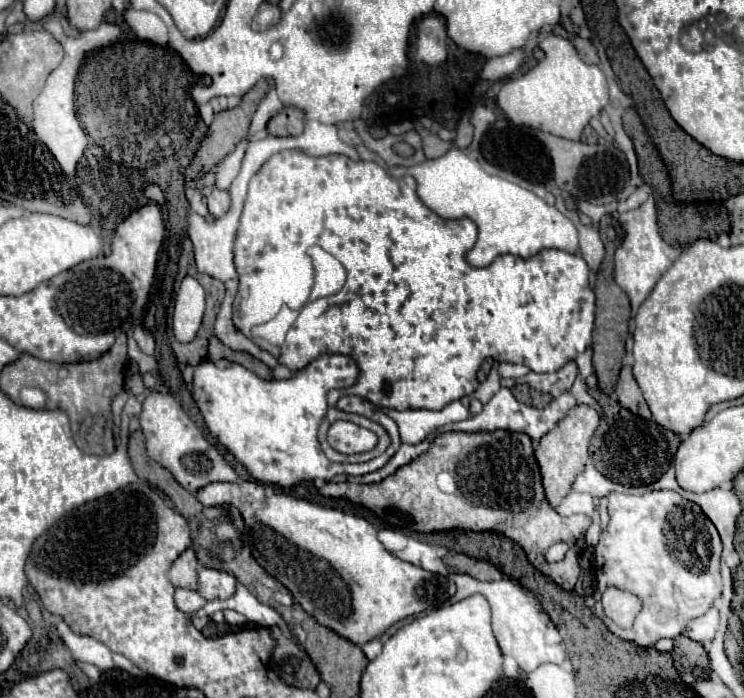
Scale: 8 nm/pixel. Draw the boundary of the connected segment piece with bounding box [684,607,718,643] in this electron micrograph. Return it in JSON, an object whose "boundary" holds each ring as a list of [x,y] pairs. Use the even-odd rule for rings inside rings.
{"boundary":[[[712,607],[706,615],[690,621],[690,625],[688,625],[688,629],[686,629],[684,635],[688,635],[690,639],[696,639],[700,643],[706,643],[706,641],[710,641],[714,637],[716,627],[718,627],[718,613]]]}

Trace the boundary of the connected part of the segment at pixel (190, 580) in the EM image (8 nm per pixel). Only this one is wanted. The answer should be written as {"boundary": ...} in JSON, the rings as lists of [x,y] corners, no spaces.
{"boundary":[[[186,549],[170,567],[168,573],[170,581],[174,587],[184,587],[184,589],[198,589],[198,559],[192,549]]]}

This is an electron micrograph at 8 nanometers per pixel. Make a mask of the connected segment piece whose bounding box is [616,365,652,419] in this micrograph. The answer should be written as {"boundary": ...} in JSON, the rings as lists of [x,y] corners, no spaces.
{"boundary":[[[624,365],[622,371],[620,371],[620,379],[618,379],[618,385],[616,385],[616,393],[618,393],[618,401],[622,407],[630,409],[632,413],[644,417],[644,419],[650,419],[652,413],[648,409],[648,403],[644,401],[644,395],[632,375],[632,365]]]}

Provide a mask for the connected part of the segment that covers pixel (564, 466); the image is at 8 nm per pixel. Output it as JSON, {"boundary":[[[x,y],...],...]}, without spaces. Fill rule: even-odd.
{"boundary":[[[576,405],[534,447],[534,455],[540,465],[546,499],[550,501],[550,505],[558,505],[568,495],[568,491],[574,483],[574,477],[588,463],[588,445],[590,445],[590,437],[594,435],[594,431],[598,427],[598,421],[600,421],[600,415],[592,407]]]}

